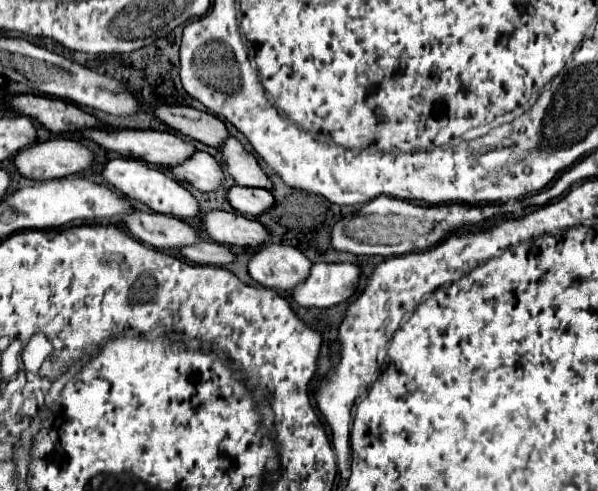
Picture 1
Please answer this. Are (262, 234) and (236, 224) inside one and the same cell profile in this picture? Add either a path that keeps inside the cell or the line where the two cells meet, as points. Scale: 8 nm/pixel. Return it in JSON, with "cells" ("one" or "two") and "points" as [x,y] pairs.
{"cells":"one","points":[[250,229]]}

